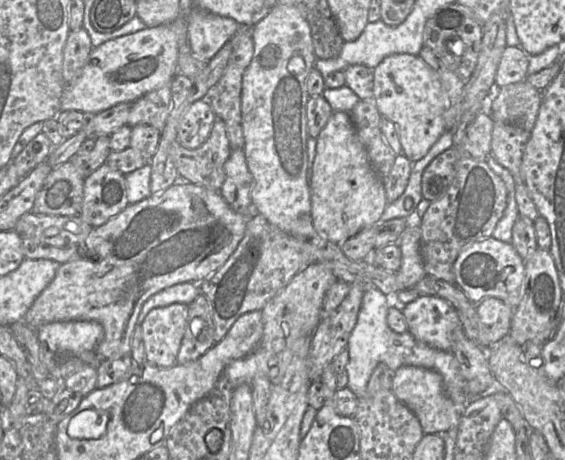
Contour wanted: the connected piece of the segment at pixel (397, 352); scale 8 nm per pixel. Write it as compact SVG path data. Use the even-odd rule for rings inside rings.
M375 287L368 288L362 298L361 307L359 310L357 323L349 337L347 349L349 351L349 362L346 366L348 373L348 384L347 387L359 398L368 396L367 385L369 379L379 363L386 364L393 372L398 368L406 365L422 367L429 370L433 370L439 373L443 380L443 387L446 395L455 406L459 413L459 418L464 411L469 397L466 390L466 381L461 373L460 363L451 351L442 351L431 347L425 343L416 340L409 331L405 333L396 333L387 324L387 313L391 306L391 296L387 296Z

